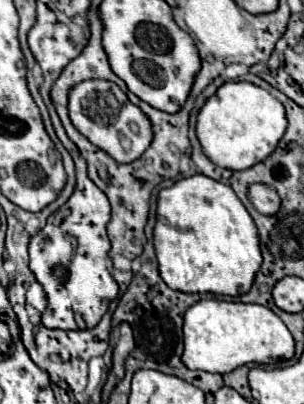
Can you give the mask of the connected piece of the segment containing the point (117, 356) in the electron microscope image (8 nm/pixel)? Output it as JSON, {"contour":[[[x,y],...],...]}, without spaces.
{"contour":[[[122,323],[120,325],[120,339],[118,339],[118,345],[114,347],[114,355],[112,355],[112,373],[118,381],[122,381],[122,375],[124,375],[124,363],[126,363],[126,357],[132,353],[134,349],[134,337],[132,337],[132,329],[128,323]]]}

